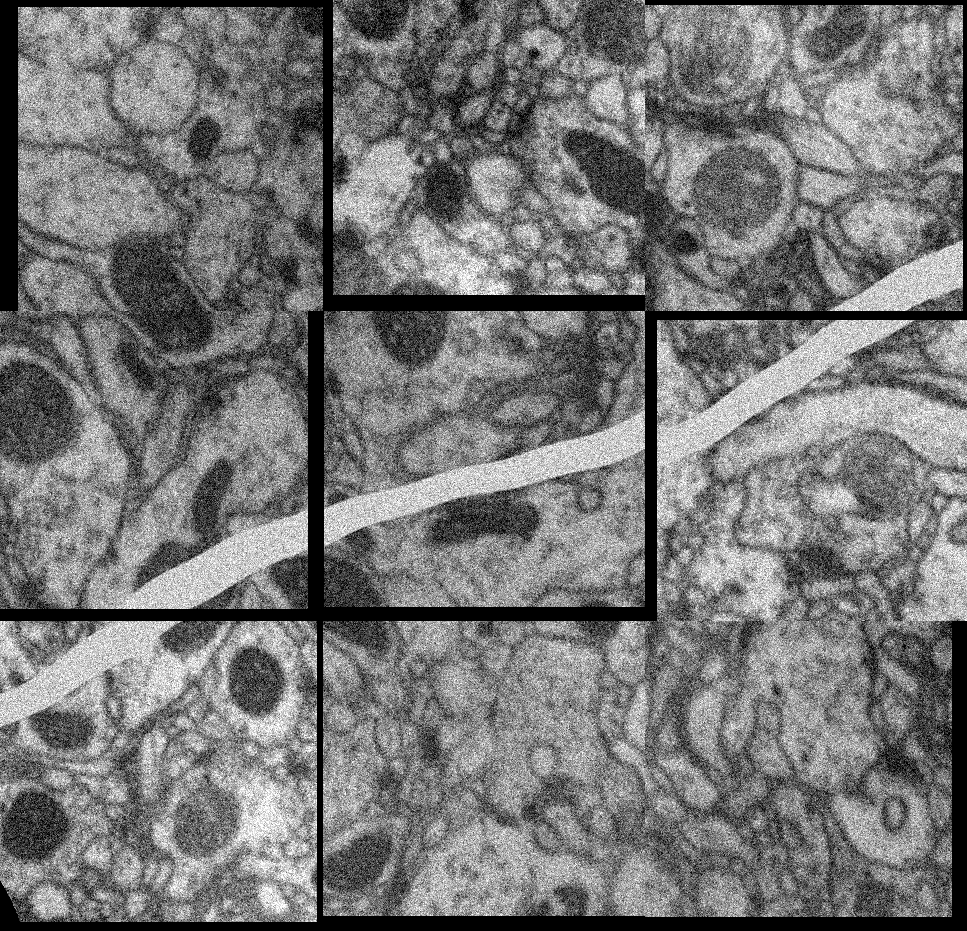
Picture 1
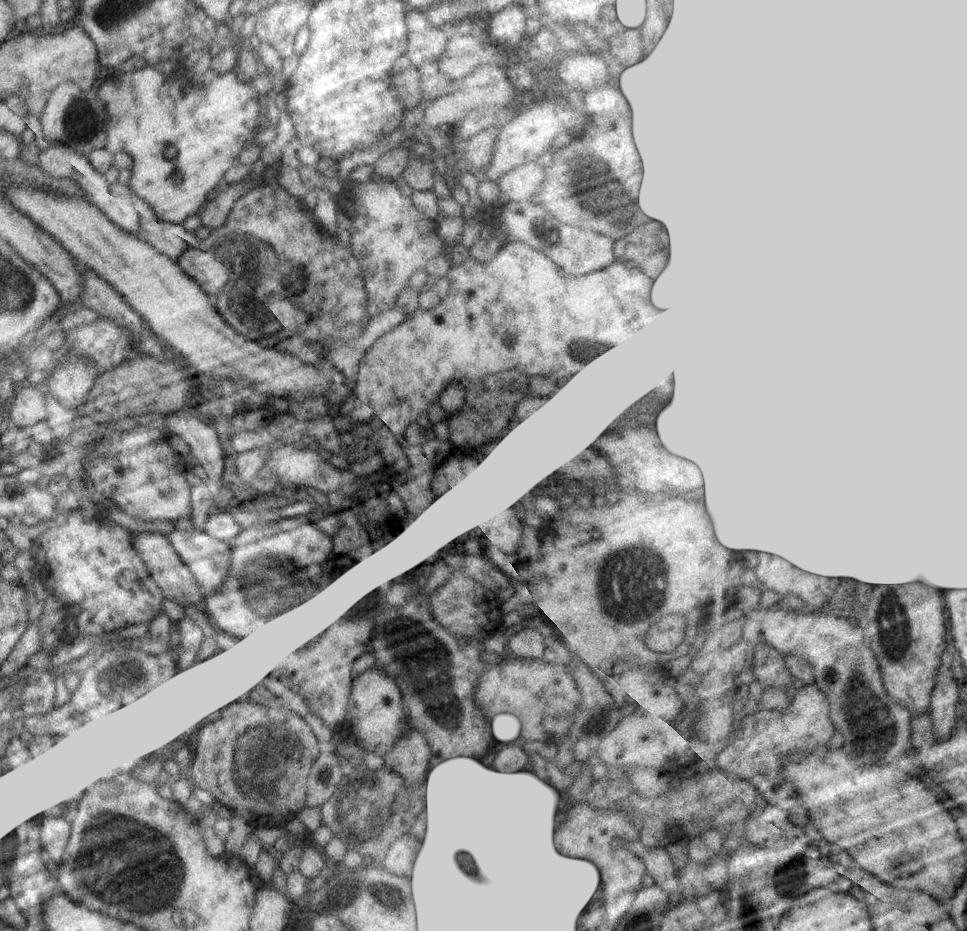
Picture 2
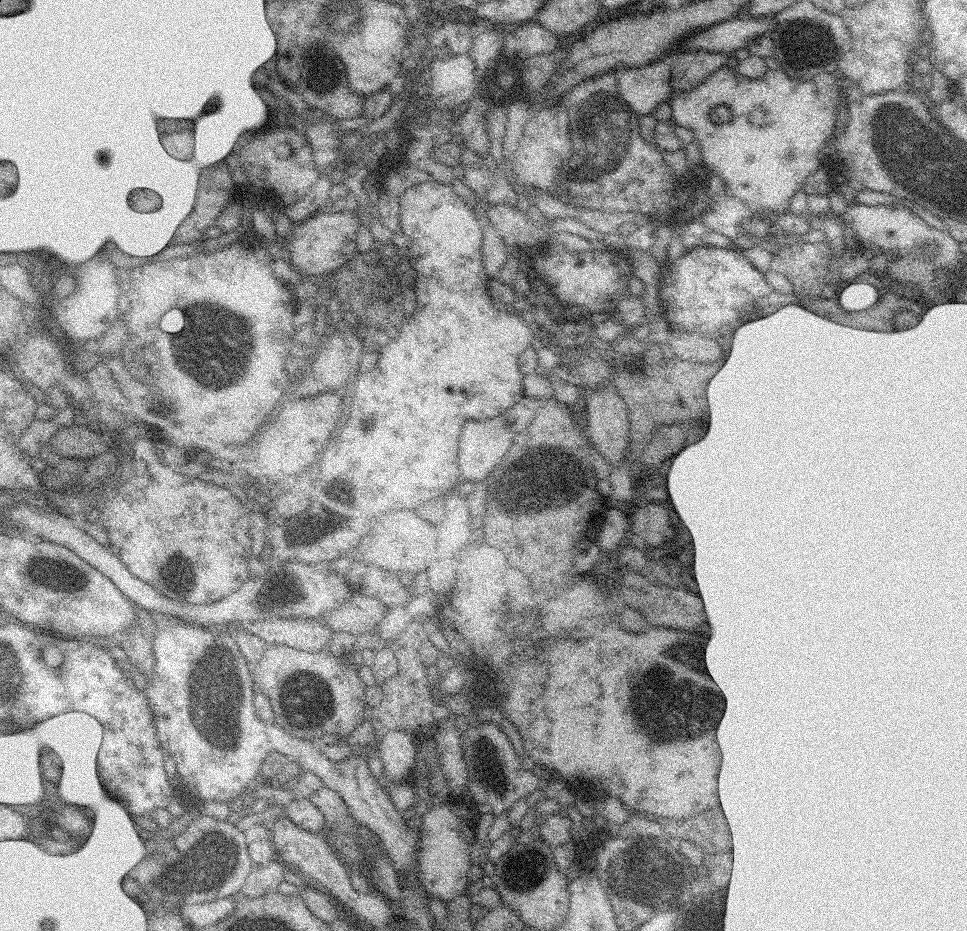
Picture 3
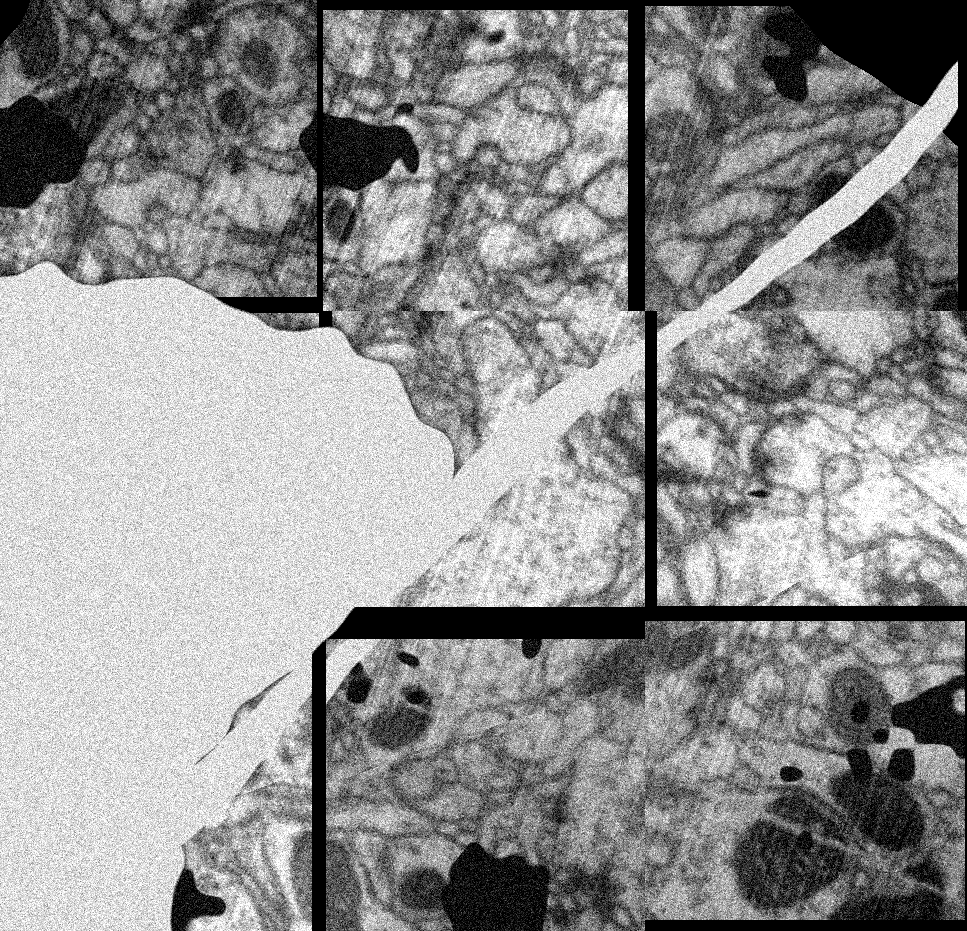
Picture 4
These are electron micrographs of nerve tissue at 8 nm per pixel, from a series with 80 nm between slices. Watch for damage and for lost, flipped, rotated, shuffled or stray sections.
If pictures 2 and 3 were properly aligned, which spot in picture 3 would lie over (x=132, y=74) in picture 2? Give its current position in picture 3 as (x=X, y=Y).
(x=834, y=114)

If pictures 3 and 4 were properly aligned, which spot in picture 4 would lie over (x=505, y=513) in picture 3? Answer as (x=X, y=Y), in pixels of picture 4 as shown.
(x=628, y=710)

